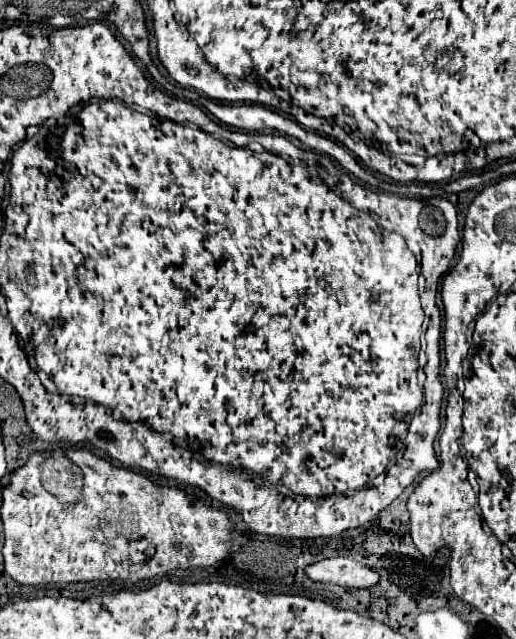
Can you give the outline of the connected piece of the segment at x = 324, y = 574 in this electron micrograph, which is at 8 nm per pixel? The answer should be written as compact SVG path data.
M335 557L335 559L323 559L319 563L313 563L305 569L309 579L321 581L321 583L335 583L343 587L355 587L355 589L367 589L379 583L379 573L363 567L359 561L349 557Z

